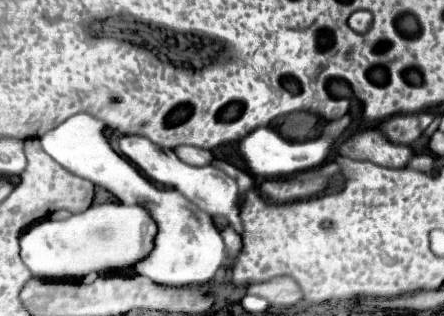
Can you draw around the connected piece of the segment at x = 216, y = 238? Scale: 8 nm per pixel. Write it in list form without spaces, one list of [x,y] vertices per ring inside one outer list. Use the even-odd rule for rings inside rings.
[[[75,114],[53,128],[53,132],[45,134],[41,138],[41,148],[65,170],[109,190],[123,204],[141,204],[151,212],[153,220],[159,226],[155,248],[145,260],[135,266],[135,272],[165,286],[197,286],[209,282],[219,268],[233,270],[239,254],[227,254],[225,242],[217,232],[213,218],[203,210],[197,210],[197,206],[181,196],[179,190],[159,190],[151,180],[147,180],[135,166],[131,166],[109,146],[107,138],[103,136],[103,128],[105,124],[101,124],[93,116]]]

